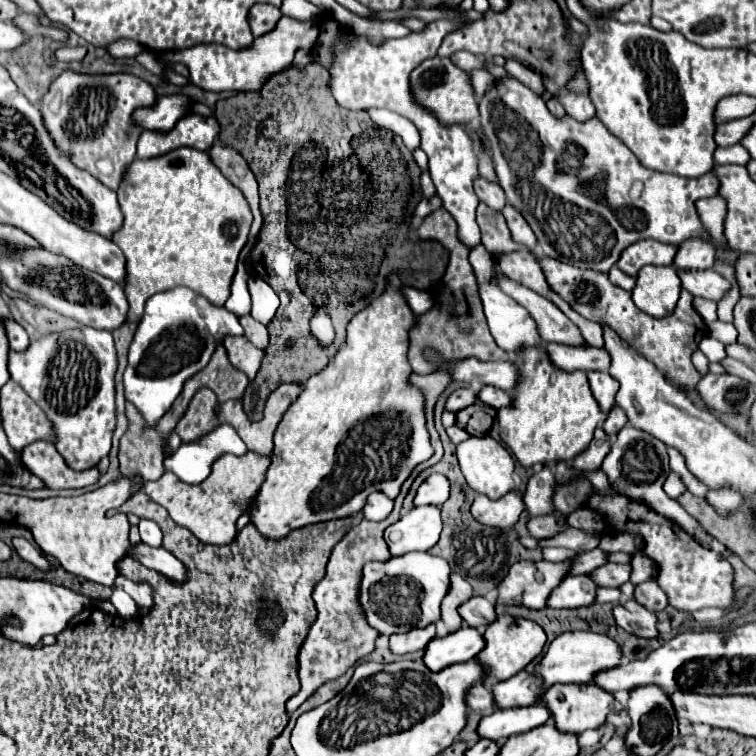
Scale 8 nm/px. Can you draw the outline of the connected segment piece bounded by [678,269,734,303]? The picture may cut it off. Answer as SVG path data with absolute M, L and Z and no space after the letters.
M708 269L704 273L678 273L682 287L690 291L694 297L704 297L710 301L720 301L734 285L732 281L724 279L720 273Z

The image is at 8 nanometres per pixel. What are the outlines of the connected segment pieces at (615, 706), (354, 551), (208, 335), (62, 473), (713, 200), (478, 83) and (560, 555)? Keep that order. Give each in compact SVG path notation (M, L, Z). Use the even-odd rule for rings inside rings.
M552 685L544 695L542 701L552 713L552 719L556 721L556 727L566 733L582 733L586 729L596 729L606 723L606 717L610 713L620 713L624 707L610 695L608 691L596 687L596 685Z
M404 491L396 499L394 511L384 521L378 521L378 523L372 523L372 521L366 521L366 519L360 521L360 525L350 529L342 537L342 541L332 549L330 561L326 565L326 575L314 589L318 619L314 621L314 625L308 633L308 639L300 649L300 669L298 669L300 691L286 701L286 711L288 713L296 711L318 687L322 687L324 683L328 683L332 679L338 679L354 663L368 657L376 649L376 639L378 639L380 633L374 627L368 625L364 609L358 601L358 597L360 597L360 577L362 577L364 563L368 563L368 561L388 561L392 557L382 533L388 525L392 525L400 519L402 499L404 499Z
M174 287L152 295L130 343L128 367L124 371L126 401L140 409L148 425L156 425L180 395L184 383L208 365L216 345L228 335L244 335L238 317L224 307L214 307L192 289Z
M46 441L32 443L22 451L22 463L24 467L42 479L44 485L50 489L70 489L70 487L88 487L98 481L100 473L98 469L88 469L84 473L76 473L68 469L60 453L54 445L48 445Z
M708 197L696 203L700 219L708 225L708 231L716 237L716 241L724 241L724 217L726 217L726 199L724 197Z
M470 71L470 77L472 77L472 85L476 89L478 99L482 99L488 93L488 89L492 89L492 85L496 81L496 77L492 77L488 71Z
M545 547L542 549L543 559L550 562L560 562L577 555L577 552L565 547Z

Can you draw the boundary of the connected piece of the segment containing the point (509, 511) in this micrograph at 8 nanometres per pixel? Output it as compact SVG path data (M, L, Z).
M512 491L504 495L500 501L488 501L480 495L476 495L472 503L472 517L486 525L496 529L510 529L516 525L520 513L524 511L524 501L518 491Z

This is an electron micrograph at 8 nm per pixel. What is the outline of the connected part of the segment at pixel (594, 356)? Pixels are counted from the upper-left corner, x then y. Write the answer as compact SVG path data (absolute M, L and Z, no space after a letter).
M546 343L544 345L550 361L560 371L606 371L610 365L610 357L606 349L572 349L564 345Z

